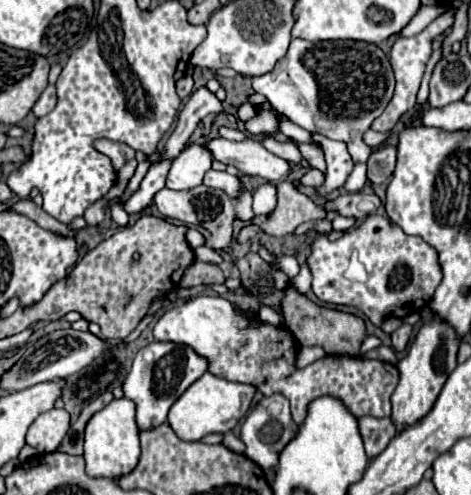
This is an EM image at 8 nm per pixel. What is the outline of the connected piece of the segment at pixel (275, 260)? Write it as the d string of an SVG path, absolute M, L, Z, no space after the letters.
M261 245L259 246L258 254L264 261L287 274L289 278L295 277L300 271L300 265L293 256L282 255L281 257L276 257Z

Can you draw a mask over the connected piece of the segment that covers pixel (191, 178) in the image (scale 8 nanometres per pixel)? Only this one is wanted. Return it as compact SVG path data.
M190 145L172 161L166 187L174 191L188 191L202 185L202 179L210 165L210 151L204 145Z

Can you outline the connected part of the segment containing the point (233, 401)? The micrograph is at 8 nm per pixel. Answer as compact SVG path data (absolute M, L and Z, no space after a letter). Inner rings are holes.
M206 371L188 391L184 391L168 411L168 425L182 441L198 441L208 433L226 433L236 427L236 423L246 415L250 403L256 395L256 387L248 383L228 381Z

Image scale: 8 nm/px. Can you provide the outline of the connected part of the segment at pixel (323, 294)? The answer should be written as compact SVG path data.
M382 215L366 217L360 225L344 231L336 241L318 237L312 243L306 265L312 273L312 291L320 301L356 307L374 325L382 325L388 317L404 317L422 309L442 283L442 267L436 249L420 237L406 235L396 223Z

